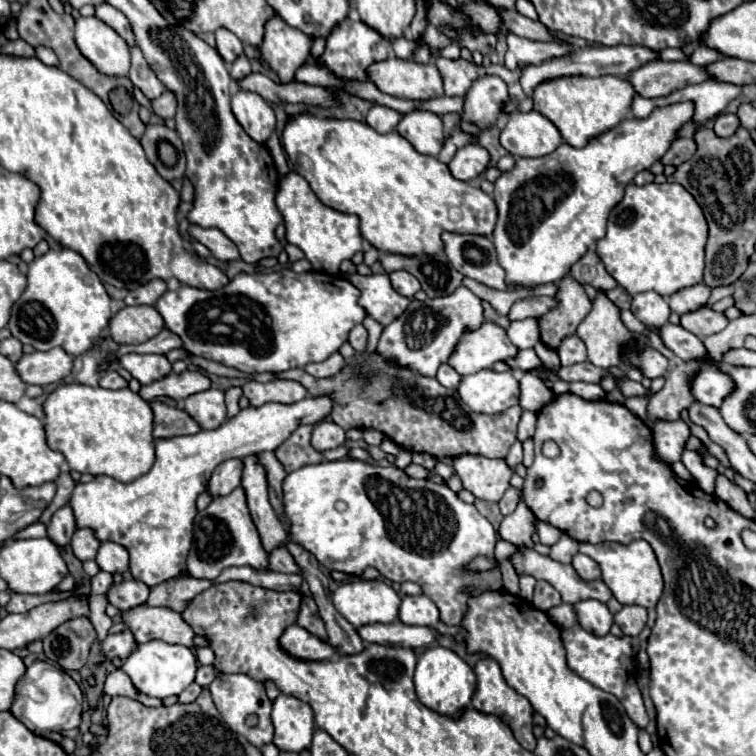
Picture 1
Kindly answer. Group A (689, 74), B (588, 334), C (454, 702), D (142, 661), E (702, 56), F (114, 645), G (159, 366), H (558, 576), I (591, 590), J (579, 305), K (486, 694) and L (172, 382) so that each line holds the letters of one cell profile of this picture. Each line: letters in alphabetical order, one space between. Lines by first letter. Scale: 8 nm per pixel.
A
B
C
D
E
F
G
H I
J
K
L

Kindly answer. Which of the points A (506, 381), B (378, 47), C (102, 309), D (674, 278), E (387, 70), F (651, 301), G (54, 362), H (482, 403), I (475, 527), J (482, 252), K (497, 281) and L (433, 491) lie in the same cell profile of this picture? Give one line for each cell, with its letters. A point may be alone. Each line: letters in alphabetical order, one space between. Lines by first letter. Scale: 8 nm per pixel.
A H
B
C
D
E
F
G
I L
J K

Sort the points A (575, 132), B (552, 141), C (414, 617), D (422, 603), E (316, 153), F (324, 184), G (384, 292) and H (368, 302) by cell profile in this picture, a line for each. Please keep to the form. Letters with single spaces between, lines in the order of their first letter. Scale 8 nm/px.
A
B
C D
E F
G H

